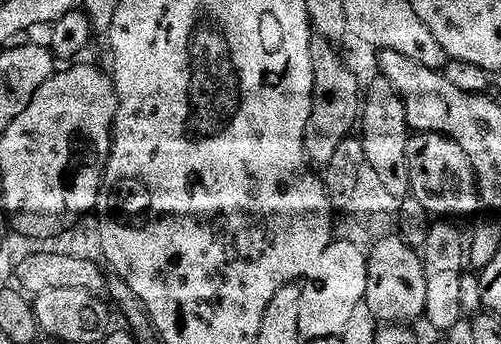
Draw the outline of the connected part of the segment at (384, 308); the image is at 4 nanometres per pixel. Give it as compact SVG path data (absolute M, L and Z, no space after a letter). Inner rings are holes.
M385 236L375 243L367 259L367 297L365 310L368 310L379 324L407 326L426 315L425 308L425 268L420 253L405 244L398 236Z

